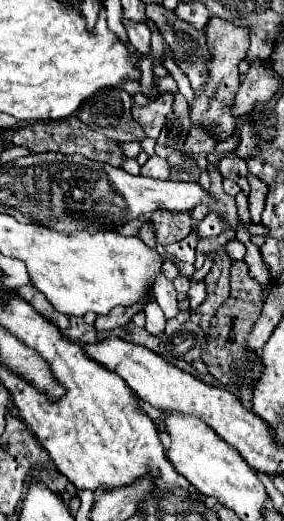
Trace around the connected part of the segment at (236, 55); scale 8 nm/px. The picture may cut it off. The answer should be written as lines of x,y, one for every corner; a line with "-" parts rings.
213,16
209,18
205,32
207,32
213,60
209,64
209,84
205,86
203,92
197,92
195,100
189,104
191,120
201,126
211,126
215,130
215,136
219,140
225,140
235,130
235,116
231,116
229,112
229,100
233,100
239,88
239,62
245,60
249,50
249,28
243,28
243,26
231,24
229,20

